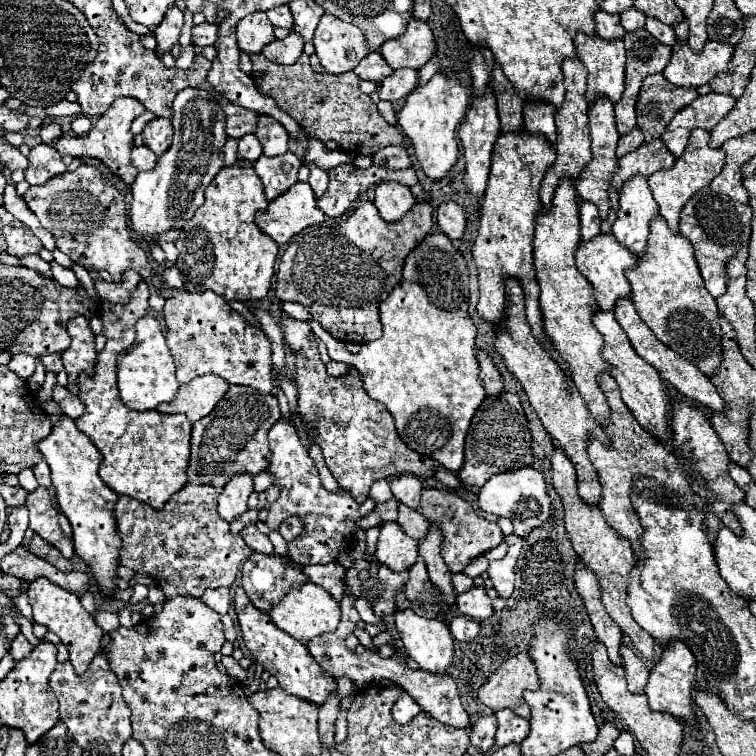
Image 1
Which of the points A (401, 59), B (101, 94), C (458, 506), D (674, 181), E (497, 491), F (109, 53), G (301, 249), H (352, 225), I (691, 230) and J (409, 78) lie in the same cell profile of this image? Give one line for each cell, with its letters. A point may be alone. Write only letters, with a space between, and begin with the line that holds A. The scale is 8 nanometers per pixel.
A
B F
C
D
E
G H
I
J

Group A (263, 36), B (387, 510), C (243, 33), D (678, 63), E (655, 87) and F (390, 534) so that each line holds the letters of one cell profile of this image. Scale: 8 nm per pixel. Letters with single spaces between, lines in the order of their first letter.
A C
B
D
E
F

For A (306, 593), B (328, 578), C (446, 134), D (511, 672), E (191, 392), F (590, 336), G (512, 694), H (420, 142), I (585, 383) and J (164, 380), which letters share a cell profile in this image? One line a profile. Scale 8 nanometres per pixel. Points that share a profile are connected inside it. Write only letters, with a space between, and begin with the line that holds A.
A
B
C H
D G
E
F I
J

